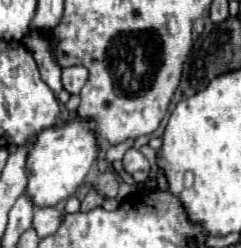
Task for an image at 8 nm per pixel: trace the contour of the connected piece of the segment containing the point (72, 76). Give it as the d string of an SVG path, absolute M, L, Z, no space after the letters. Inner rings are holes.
M69 66L69 68L63 68L63 74L61 74L61 80L63 80L63 88L69 92L69 94L79 94L81 88L85 86L87 82L87 68L85 66Z

